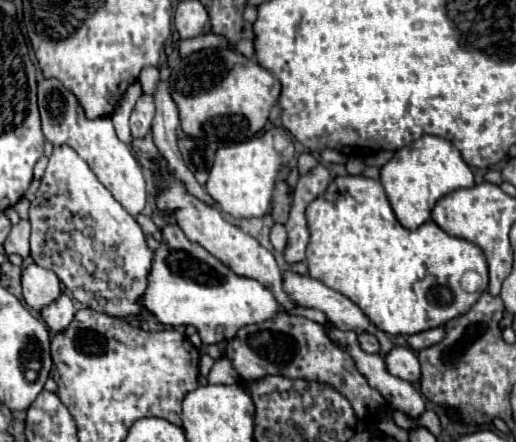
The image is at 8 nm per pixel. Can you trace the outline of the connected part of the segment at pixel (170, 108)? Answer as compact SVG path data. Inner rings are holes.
M159 81L157 89L153 93L155 99L155 119L153 119L153 141L157 151L163 155L163 159L169 165L169 171L175 175L177 181L185 183L185 189L201 199L203 203L209 203L209 207L217 207L217 203L211 199L211 195L203 189L203 185L197 183L193 173L185 167L185 161L181 159L181 151L177 147L177 127L179 127L179 111L175 101L169 95L167 83Z

